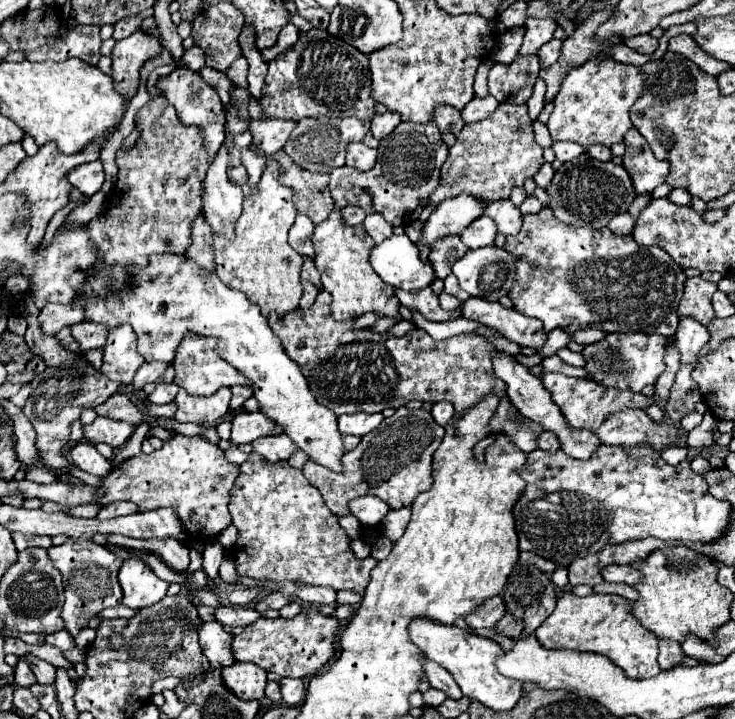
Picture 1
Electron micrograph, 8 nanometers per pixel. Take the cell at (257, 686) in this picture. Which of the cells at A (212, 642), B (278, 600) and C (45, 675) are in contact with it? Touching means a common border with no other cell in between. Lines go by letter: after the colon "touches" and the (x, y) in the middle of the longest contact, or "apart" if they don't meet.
A: touches (229, 666)
B: apart
C: apart

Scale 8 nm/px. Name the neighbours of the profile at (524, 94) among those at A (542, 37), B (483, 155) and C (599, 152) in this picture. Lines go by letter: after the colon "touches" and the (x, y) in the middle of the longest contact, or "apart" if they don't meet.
A: touches (527, 55)
B: touches (512, 102)
C: apart

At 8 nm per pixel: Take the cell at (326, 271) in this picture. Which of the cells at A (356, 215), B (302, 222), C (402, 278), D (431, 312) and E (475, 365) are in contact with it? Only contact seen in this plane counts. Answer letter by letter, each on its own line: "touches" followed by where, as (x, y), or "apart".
A: touches (346, 222)
B: touches (312, 243)
C: touches (376, 272)
D: touches (397, 297)
E: touches (330, 307)

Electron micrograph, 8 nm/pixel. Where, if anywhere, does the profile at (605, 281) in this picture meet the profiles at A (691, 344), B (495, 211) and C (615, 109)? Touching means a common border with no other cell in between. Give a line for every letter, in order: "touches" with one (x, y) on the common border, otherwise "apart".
A: touches (677, 327)
B: touches (519, 229)
C: apart

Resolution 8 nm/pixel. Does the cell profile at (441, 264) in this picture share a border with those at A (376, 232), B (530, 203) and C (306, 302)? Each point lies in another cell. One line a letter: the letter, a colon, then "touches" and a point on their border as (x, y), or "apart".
A: apart
B: apart
C: apart

